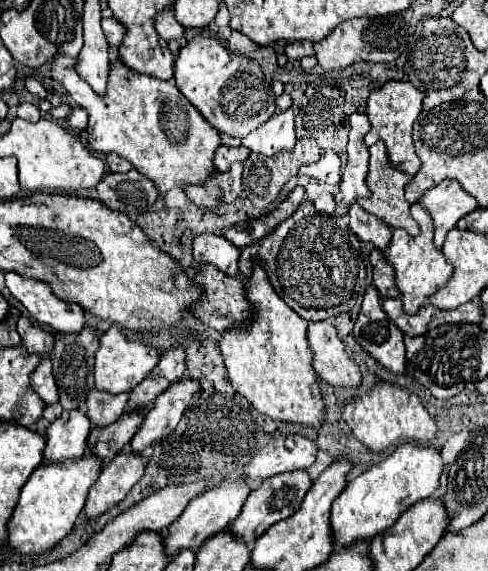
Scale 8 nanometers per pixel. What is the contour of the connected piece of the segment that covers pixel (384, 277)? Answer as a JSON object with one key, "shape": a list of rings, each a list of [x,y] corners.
{"shape":[[[374,249],[370,253],[370,263],[374,267],[374,285],[380,291],[380,295],[384,299],[398,297],[400,289],[396,289],[396,283],[392,277],[392,265],[388,265],[388,261],[384,261],[384,253],[380,249]]]}

